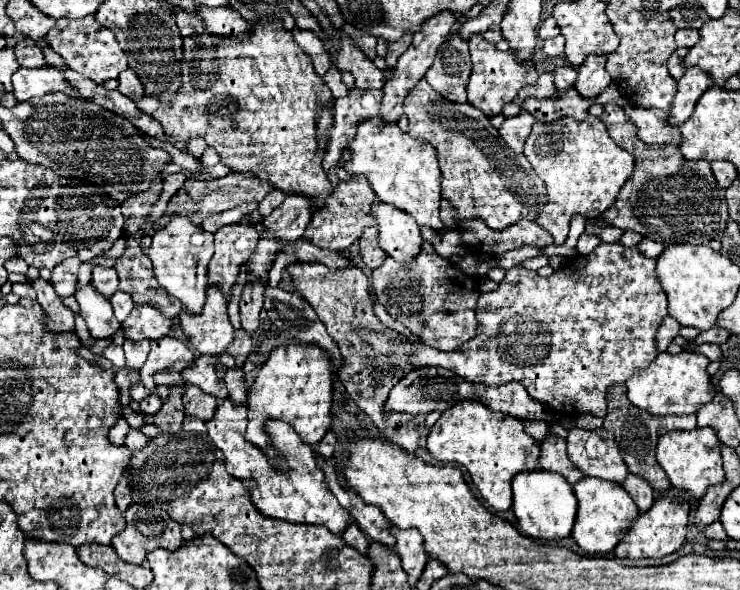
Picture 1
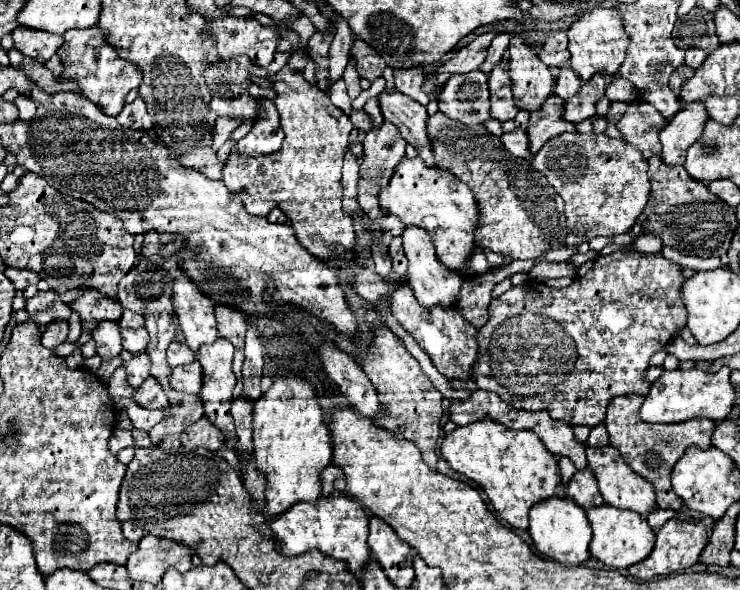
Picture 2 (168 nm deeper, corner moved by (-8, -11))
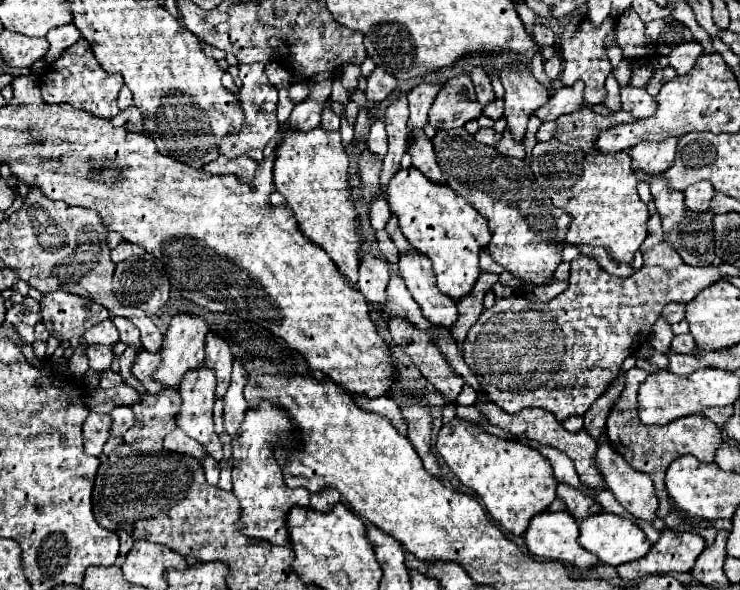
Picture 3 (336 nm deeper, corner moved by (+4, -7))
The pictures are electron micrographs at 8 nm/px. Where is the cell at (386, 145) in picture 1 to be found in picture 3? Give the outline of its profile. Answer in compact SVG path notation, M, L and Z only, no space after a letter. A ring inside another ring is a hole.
M414 166L402 168L396 172L396 176L392 176L386 190L386 200L408 242L430 258L440 292L454 300L470 294L480 274L478 252L490 240L490 230L484 216L480 216L480 212L476 212L476 208L472 208L462 196L456 196L448 184L428 180Z

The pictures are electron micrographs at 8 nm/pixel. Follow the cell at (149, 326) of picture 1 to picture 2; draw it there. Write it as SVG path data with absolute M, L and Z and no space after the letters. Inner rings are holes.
M138 328L138 330L122 330L122 348L132 352L132 354L140 354L144 352L146 344L148 344L148 332L146 328Z

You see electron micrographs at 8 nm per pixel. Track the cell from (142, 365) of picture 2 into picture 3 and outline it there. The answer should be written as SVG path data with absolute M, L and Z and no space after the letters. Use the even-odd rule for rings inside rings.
M108 370L108 372L104 372L104 374L102 374L102 378L100 378L100 388L108 390L108 388L114 388L114 386L118 386L120 382L122 382L122 376L120 376L120 372Z

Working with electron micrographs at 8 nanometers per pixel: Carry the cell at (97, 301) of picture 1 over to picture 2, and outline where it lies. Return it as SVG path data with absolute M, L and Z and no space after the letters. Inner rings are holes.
M100 324L100 328L96 328L96 336L92 338L96 342L96 352L102 360L112 360L120 356L122 344L118 324Z

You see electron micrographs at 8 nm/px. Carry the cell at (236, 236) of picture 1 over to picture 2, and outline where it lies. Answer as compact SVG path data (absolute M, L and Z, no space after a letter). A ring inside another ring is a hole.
M218 306L216 320L218 320L220 336L230 340L236 348L244 348L244 334L246 334L244 314L230 306Z

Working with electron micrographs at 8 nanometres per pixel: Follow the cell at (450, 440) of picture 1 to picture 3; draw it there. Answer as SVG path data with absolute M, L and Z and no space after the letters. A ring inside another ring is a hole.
M454 418L438 432L436 450L458 480L482 498L488 514L516 536L524 534L530 518L544 512L556 498L558 482L550 462L536 448L520 440L498 438L486 432L480 424Z

